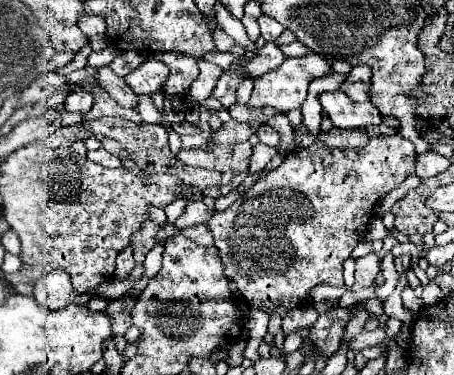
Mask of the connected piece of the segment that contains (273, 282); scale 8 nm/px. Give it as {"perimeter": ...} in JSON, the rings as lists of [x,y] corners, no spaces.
{"perimeter":[[[400,134],[388,136],[388,140],[372,138],[364,148],[328,148],[324,142],[314,140],[308,148],[290,152],[278,168],[262,176],[248,192],[240,194],[228,210],[214,212],[208,220],[226,276],[238,284],[240,294],[252,306],[268,314],[276,310],[280,316],[296,306],[304,306],[308,292],[318,284],[344,288],[342,262],[354,250],[360,232],[364,234],[368,230],[376,202],[414,172],[414,158],[414,144]]]}

